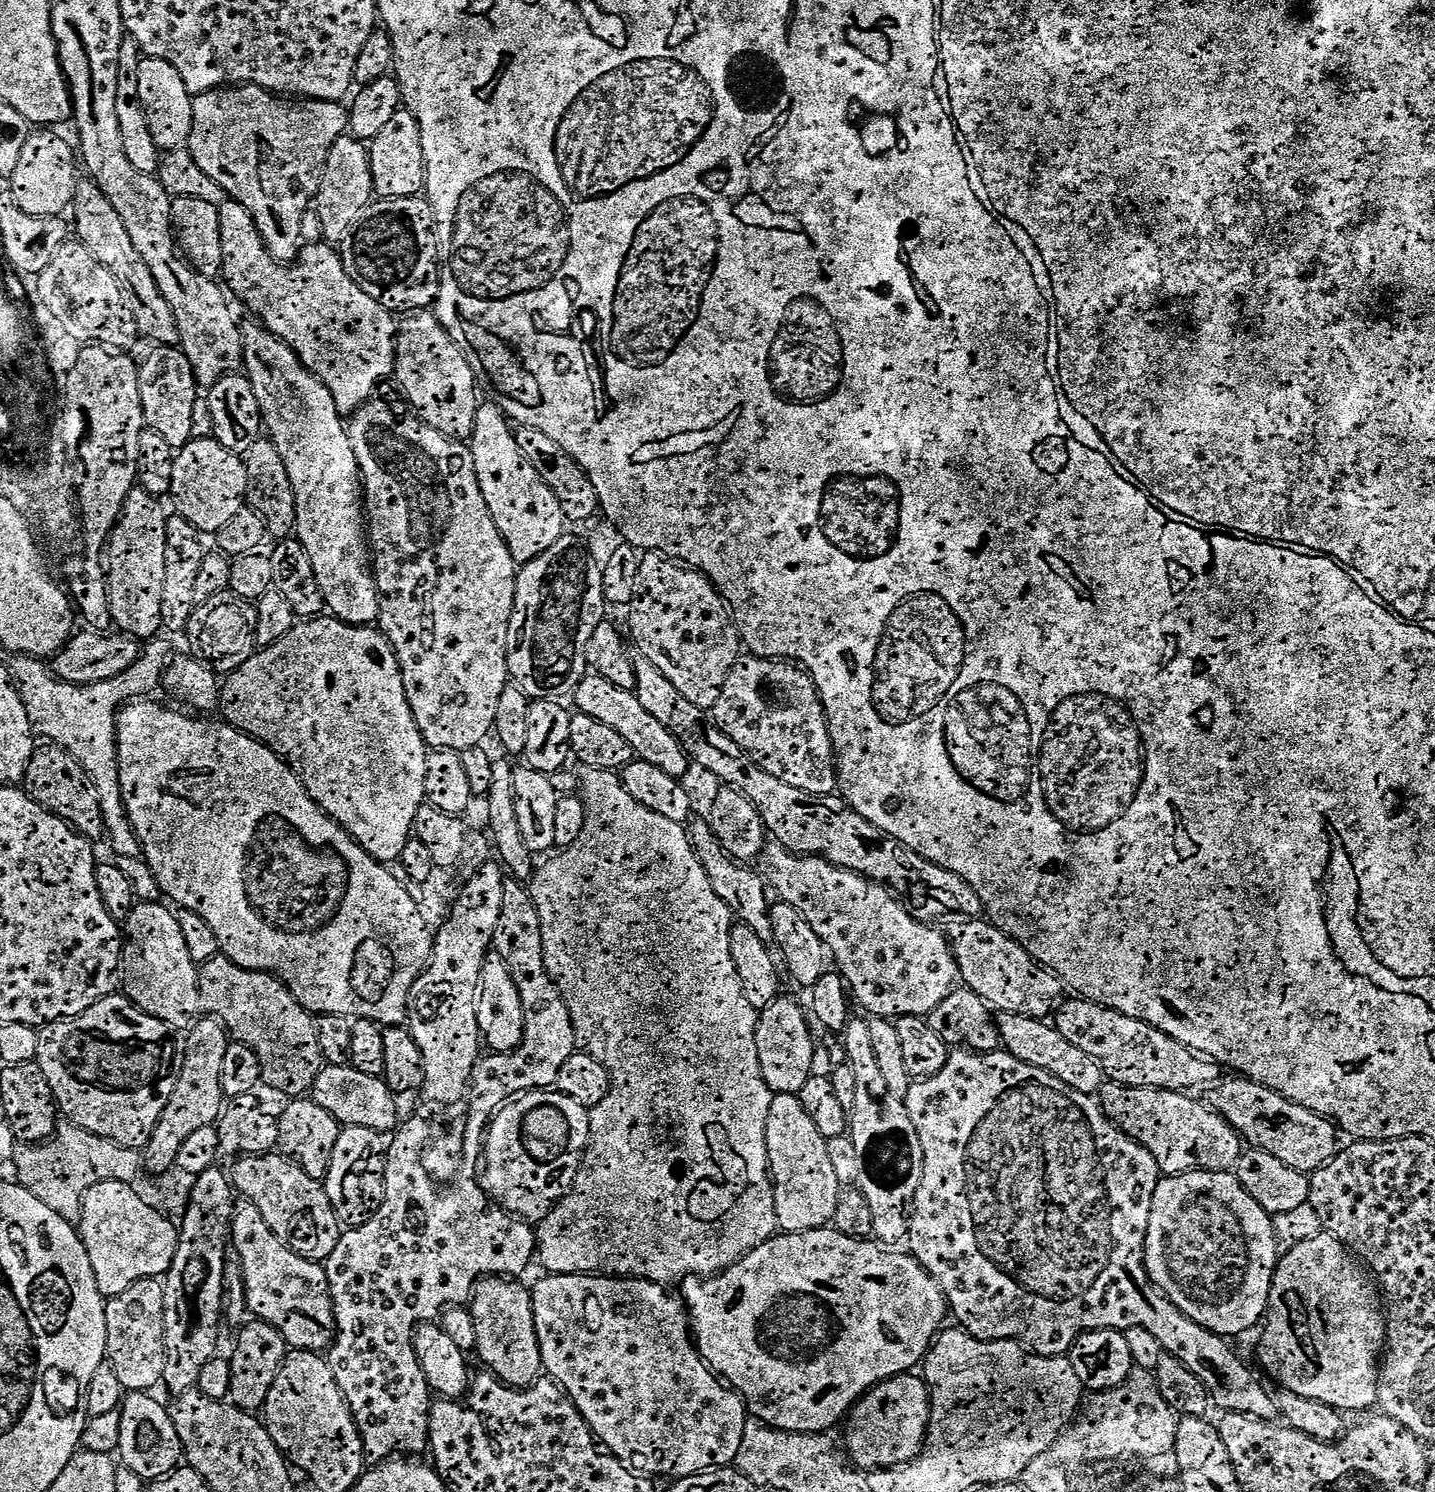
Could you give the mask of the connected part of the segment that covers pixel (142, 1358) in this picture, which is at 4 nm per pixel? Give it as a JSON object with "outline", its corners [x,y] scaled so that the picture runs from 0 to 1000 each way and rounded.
{"outline":[[[104,857],[93,859],[77,869],[71,877],[72,903],[75,905],[75,916],[78,917],[87,934],[103,933],[114,922],[116,905],[113,861]]]}

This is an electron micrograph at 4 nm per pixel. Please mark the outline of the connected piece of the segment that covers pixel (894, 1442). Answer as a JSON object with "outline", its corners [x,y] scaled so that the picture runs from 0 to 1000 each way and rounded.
{"outline":[[[575,822],[562,824],[561,826],[548,826],[541,827],[538,830],[531,832],[525,838],[521,839],[517,844],[500,853],[498,855],[493,857],[489,855],[481,855],[476,859],[475,871],[479,879],[481,892],[488,905],[489,909],[493,913],[493,916],[504,924],[512,933],[518,938],[519,944],[525,952],[529,953],[537,957],[541,957],[546,960],[560,960],[561,961],[574,961],[580,957],[594,944],[594,940],[601,934],[604,930],[608,930],[594,944],[594,950],[591,952],[591,973],[594,975],[593,981],[599,985],[610,985],[611,984],[626,984],[628,981],[633,981],[644,968],[644,962],[647,958],[647,940],[647,931],[643,924],[636,922],[627,922],[632,917],[636,917],[642,914],[647,908],[650,898],[659,889],[659,883],[662,877],[659,872],[658,867],[655,865],[655,861],[636,842],[629,842],[627,838],[620,838],[613,833],[605,830],[590,828],[583,823]]]}

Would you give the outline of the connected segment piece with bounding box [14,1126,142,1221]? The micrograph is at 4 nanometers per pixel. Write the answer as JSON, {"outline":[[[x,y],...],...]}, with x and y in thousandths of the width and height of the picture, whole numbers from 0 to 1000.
{"outline":[[[42,755],[36,763],[24,768],[15,769],[10,773],[10,781],[14,785],[13,793],[29,803],[35,811],[52,818],[56,814],[56,806],[63,795],[75,791],[94,792],[95,787],[99,784],[99,776],[95,771],[94,769],[81,767],[52,755]]]}

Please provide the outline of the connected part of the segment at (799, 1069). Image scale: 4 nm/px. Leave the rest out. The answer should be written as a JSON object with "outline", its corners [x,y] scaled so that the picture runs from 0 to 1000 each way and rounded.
{"outline":[[[542,669],[529,679],[527,685],[528,714],[537,732],[545,735],[554,735],[560,733],[560,729],[563,727],[566,710],[569,708],[569,700],[566,698],[565,690],[563,690],[564,684],[561,676],[560,678],[553,671],[546,670]]]}

